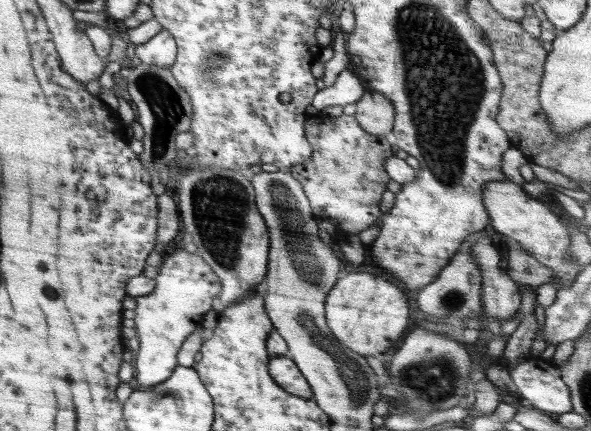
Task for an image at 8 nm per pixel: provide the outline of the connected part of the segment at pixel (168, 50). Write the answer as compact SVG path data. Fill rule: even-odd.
M162 28L162 32L158 32L149 42L133 49L141 62L158 68L169 69L178 55L174 38L166 28Z

